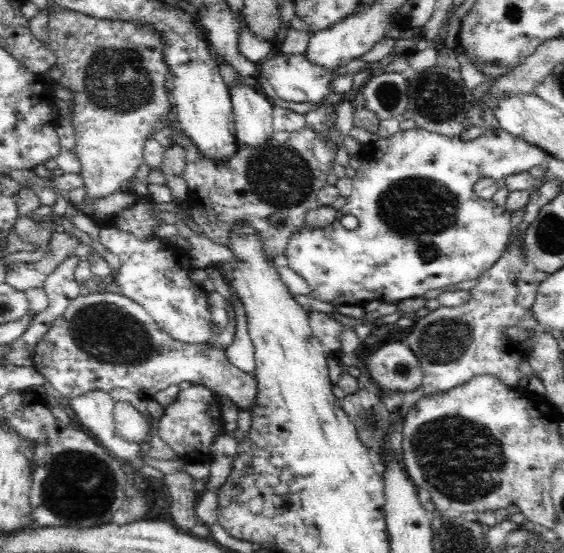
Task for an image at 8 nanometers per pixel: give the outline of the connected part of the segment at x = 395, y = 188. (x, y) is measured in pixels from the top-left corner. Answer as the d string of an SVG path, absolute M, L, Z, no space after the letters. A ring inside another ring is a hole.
M417 127L414 130L401 130L396 132L389 138L380 138L377 142L371 142L369 145L362 145L359 153L362 164L356 170L352 177L353 190L352 194L346 200L346 204L336 213L334 222L325 227L312 227L308 224L302 226L294 234L290 235L288 244L285 248L285 256L283 263L289 266L298 276L301 276L309 286L311 296L320 300L320 302L328 302L328 304L350 304L350 306L361 306L366 302L399 302L406 298L416 298L424 296L428 290L450 290L450 286L460 284L464 280L478 279L482 272L486 272L490 266L504 254L506 250L510 232L512 232L512 224L510 223L510 210L497 206L493 201L486 201L475 195L473 187L480 177L488 176L493 180L506 178L509 174L518 174L530 170L538 164L544 165L548 154L542 149L534 146L523 145L521 138L513 136L501 129L488 129L480 137L475 140L462 141L460 137L449 138L447 135L440 135L424 128ZM346 214L352 214L358 219L358 227L354 230L348 230L342 226L340 219Z

